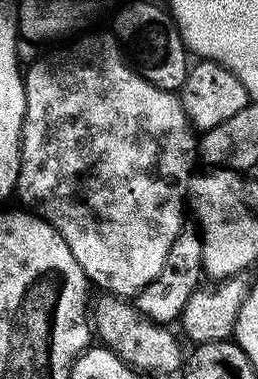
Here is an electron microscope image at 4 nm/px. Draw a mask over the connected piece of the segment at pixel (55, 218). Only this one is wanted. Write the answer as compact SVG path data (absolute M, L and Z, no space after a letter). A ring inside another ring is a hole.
M105 30L105 31L97 31L97 32L95 32L95 33L94 33L94 35L85 35L85 34L82 34L82 35L81 35L81 36L80 36L80 37L77 37L77 38L81 38L81 37L82 37L82 39L77 39L77 40L75 40L75 41L74 41L74 43L69 43L69 44L67 44L67 45L66 45L66 47L57 47L57 48L55 48L55 49L54 49L54 51L49 51L49 52L47 52L47 53L46 53L46 55L45 55L45 52L44 52L44 54L42 54L42 55L41 55L41 56L40 56L40 57L39 57L39 58L37 58L37 60L36 60L36 61L35 61L35 62L33 62L33 63L31 63L31 64L28 64L28 66L26 66L26 67L25 67L25 68L24 68L24 71L23 71L23 78L24 78L24 80L25 80L25 130L24 130L24 132L23 132L23 159L24 159L24 162L25 162L25 163L26 163L26 164L27 164L27 167L28 167L28 170L29 170L29 167L30 167L30 169L31 169L31 170L33 170L33 171L37 171L37 172L35 172L35 173L34 173L34 175L33 175L33 191L34 191L34 193L35 193L35 194L37 194L37 199L38 199L38 201L39 201L39 202L41 202L41 207L42 207L42 209L41 209L41 208L40 208L40 210L41 210L41 211L42 211L42 212L43 212L43 215L44 215L44 218L46 218L46 219L48 219L48 220L49 220L49 222L50 222L50 223L52 223L52 224L53 224L53 227L54 227L54 228L55 228L55 229L56 229L56 230L57 230L57 231L58 231L58 232L59 232L59 234L61 234L61 236L62 236L62 237L63 237L63 241L64 241L64 242L65 242L65 244L66 244L66 245L67 245L67 249L71 249L71 254L72 254L72 256L74 256L74 257L75 257L75 261L79 261L79 265L80 265L80 266L81 266L81 268L82 268L82 269L83 269L83 273L84 273L84 274L85 274L85 276L87 276L87 278L89 278L89 281L90 281L90 284L92 284L92 286L93 286L93 287L94 287L94 288L97 288L97 287L101 287L101 288L97 288L97 289L100 289L100 290L101 290L101 291L102 291L102 292L105 292L105 293L108 293L108 294L111 294L111 295L116 295L116 296L118 296L118 297L135 297L135 296L136 296L136 295L138 295L138 293L140 293L140 292L141 292L141 290L143 290L143 289L144 289L144 287L146 287L146 286L147 286L147 284L149 284L149 283L150 283L150 282L151 282L151 281L155 281L155 277L156 277L156 275L158 275L158 274L159 274L159 269L163 269L163 260L164 260L164 259L165 259L165 258L166 258L166 257L167 257L167 253L168 253L168 252L169 252L169 251L170 251L170 250L171 250L171 245L172 245L172 243L174 243L174 241L175 241L175 237L179 237L179 233L180 233L180 232L181 232L181 229L182 229L182 227L184 227L184 226L186 226L186 223L187 223L187 219L185 219L185 198L187 198L187 197L188 197L188 195L189 195L189 198L190 198L190 195L191 195L191 184L192 184L192 183L193 183L193 182L194 182L194 179L195 179L195 174L194 174L194 175L193 175L193 166L195 166L195 165L196 165L196 163L197 163L197 155L198 155L198 156L199 156L199 139L198 139L198 136L197 136L197 135L196 135L196 134L195 134L195 128L194 128L194 126L193 126L193 124L192 124L192 123L190 123L190 121L189 121L189 119L188 119L188 117L186 117L186 115L185 115L185 110L184 110L184 109L183 109L183 105L182 105L182 104L181 104L181 101L180 101L180 98L178 98L178 96L177 96L177 95L176 95L176 94L174 94L174 92L172 92L172 91L164 91L164 90L163 90L163 89L155 89L155 85L151 85L151 81L147 81L147 80L146 80L146 79L145 79L145 78L144 78L144 77L143 77L143 76L141 76L141 75L139 75L139 74L137 74L137 72L136 72L136 70L134 70L134 68L133 68L133 67L132 67L132 66L131 66L131 64L130 64L130 62L129 62L129 60L128 60L128 58L127 58L127 56L126 56L126 54L125 54L125 52L124 52L124 51L122 51L122 50L121 50L121 45L120 45L120 43L118 43L118 41L117 41L117 36L116 36L116 35L114 35L114 34L112 34L112 33L110 33L110 32L109 32L109 31L108 31L108 30ZM53 151L57 151L57 199L53 199Z

